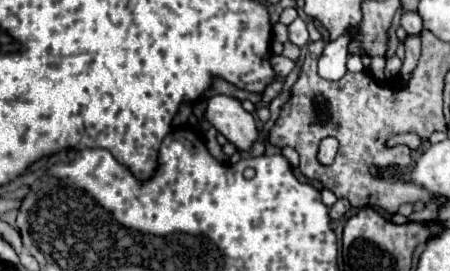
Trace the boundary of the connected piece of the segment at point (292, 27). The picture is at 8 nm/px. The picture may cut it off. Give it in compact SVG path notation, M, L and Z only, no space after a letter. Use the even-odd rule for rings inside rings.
M296 18L292 24L288 24L288 40L296 46L304 46L308 42L308 30L302 18Z

